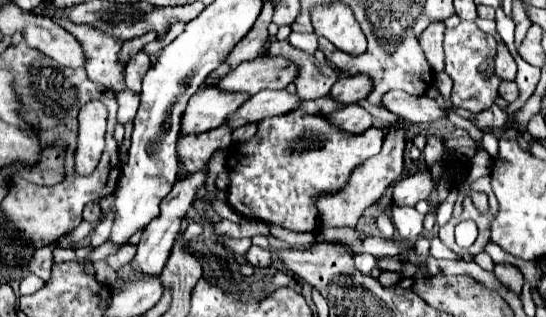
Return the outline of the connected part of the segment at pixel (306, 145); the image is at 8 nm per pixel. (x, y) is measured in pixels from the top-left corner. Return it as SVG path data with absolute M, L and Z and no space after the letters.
M303 109L263 119L251 139L233 143L227 151L227 203L241 217L297 233L313 233L319 229L319 217L309 217L309 201L321 193L341 191L353 169L377 155L381 145L383 131L377 127L367 129L363 135L341 133L325 115L309 115Z

